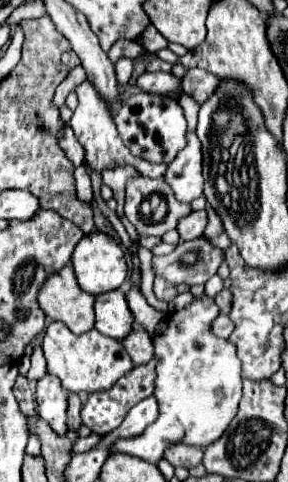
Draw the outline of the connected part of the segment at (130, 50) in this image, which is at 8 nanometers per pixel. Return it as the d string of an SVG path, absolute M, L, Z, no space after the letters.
M117 40L111 50L107 52L111 56L113 62L117 62L121 56L127 56L127 58L137 58L141 54L145 54L143 46L137 42L137 40Z

